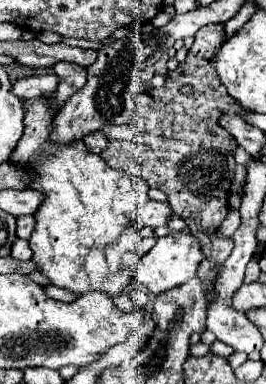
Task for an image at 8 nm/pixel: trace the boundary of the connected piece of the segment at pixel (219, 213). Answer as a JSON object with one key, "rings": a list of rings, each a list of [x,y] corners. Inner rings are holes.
{"rings":[[[211,23],[201,27],[195,33],[195,41],[193,47],[187,53],[185,63],[181,63],[175,71],[167,73],[165,85],[161,89],[150,89],[140,93],[135,100],[137,109],[135,115],[131,119],[129,125],[133,125],[137,129],[137,137],[131,141],[131,145],[127,141],[109,141],[107,147],[101,153],[101,159],[113,167],[113,169],[121,169],[127,171],[131,175],[137,175],[141,179],[145,179],[145,183],[149,187],[157,187],[167,195],[167,201],[171,205],[171,209],[183,217],[189,223],[191,235],[199,239],[201,243],[201,251],[203,251],[203,261],[199,265],[197,271],[197,279],[201,281],[201,287],[205,289],[205,295],[209,299],[209,303],[215,301],[215,281],[219,277],[219,269],[225,263],[225,259],[231,255],[233,249],[233,239],[231,237],[221,237],[217,233],[217,227],[223,223],[223,219],[229,213],[229,187],[235,175],[235,149],[237,149],[237,141],[233,135],[229,135],[227,129],[223,129],[219,125],[219,115],[239,115],[243,117],[245,111],[243,105],[239,101],[235,101],[227,89],[221,85],[219,77],[217,77],[217,69],[215,69],[215,55],[219,53],[221,45],[225,41],[225,23]],[[184,85],[193,87],[193,95],[185,97],[179,89]]]}

